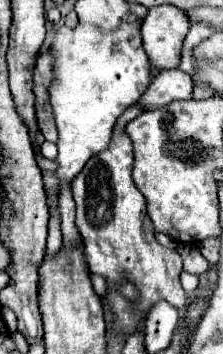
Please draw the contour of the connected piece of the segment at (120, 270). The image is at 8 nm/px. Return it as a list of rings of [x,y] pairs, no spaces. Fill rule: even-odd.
[[[126,130],[114,132],[110,146],[104,152],[92,156],[88,160],[88,164],[84,166],[84,170],[80,172],[80,176],[76,176],[72,180],[72,192],[74,192],[74,200],[76,200],[76,226],[78,226],[78,230],[82,234],[82,240],[84,240],[84,256],[86,256],[88,268],[90,268],[90,272],[102,274],[106,278],[106,282],[108,282],[108,296],[106,298],[108,298],[108,302],[110,302],[110,306],[112,306],[112,310],[116,314],[116,318],[114,318],[116,326],[124,334],[130,334],[132,328],[136,328],[136,324],[138,324],[136,312],[140,312],[140,316],[146,316],[150,306],[154,302],[158,302],[158,300],[166,300],[166,302],[170,302],[176,308],[186,308],[186,294],[184,294],[184,288],[180,284],[182,258],[180,258],[180,254],[176,250],[168,250],[168,248],[164,248],[162,244],[156,242],[154,226],[152,226],[152,222],[148,220],[148,214],[146,214],[144,196],[136,188],[132,176],[130,176],[132,174],[132,164],[134,164],[132,140],[128,140]],[[122,278],[128,278],[130,282],[136,284],[136,288],[140,292],[140,298],[138,298],[140,308],[134,310],[132,304],[128,304],[116,292],[110,292],[110,288],[116,284],[116,280],[120,282]]]

